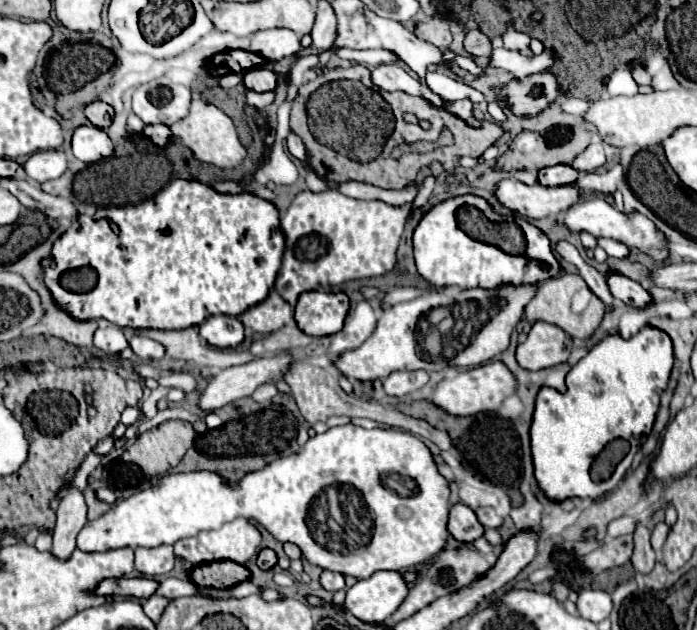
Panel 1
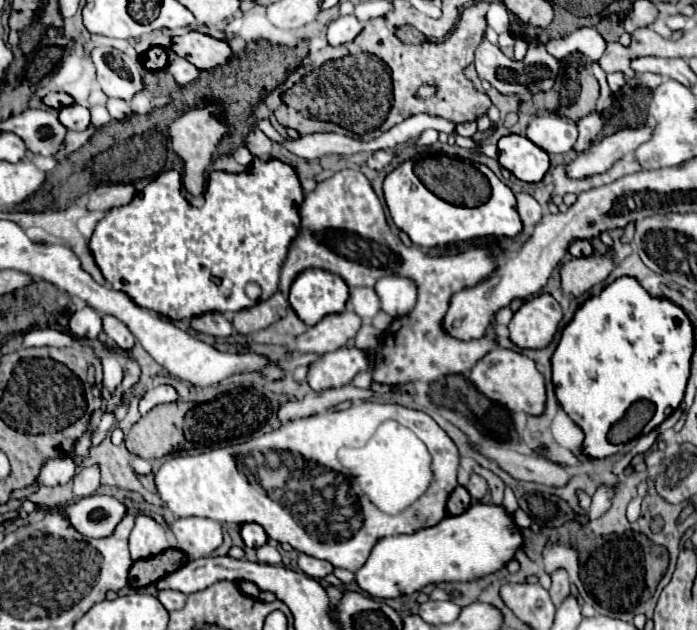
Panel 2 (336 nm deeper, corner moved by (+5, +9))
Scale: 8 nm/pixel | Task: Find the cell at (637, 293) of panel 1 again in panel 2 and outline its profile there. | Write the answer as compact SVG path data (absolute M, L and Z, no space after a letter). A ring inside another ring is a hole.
M574 240L574 242L570 244L568 252L578 258L578 256L590 256L594 250L592 250L592 246L590 246L588 240Z

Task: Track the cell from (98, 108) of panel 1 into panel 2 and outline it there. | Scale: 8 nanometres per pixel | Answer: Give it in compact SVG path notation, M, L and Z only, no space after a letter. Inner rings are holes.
M50 92L42 98L42 102L50 108L62 108L62 106L70 106L74 100L68 94L60 94L60 92Z

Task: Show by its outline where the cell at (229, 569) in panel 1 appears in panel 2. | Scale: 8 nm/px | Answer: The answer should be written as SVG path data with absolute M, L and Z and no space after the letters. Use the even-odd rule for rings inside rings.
M170 548L158 556L146 558L146 560L136 560L132 564L132 574L136 578L134 586L136 588L144 588L148 584L158 582L160 578L164 578L166 574L178 570L182 564L186 564L186 556L184 552L178 552L176 548Z

